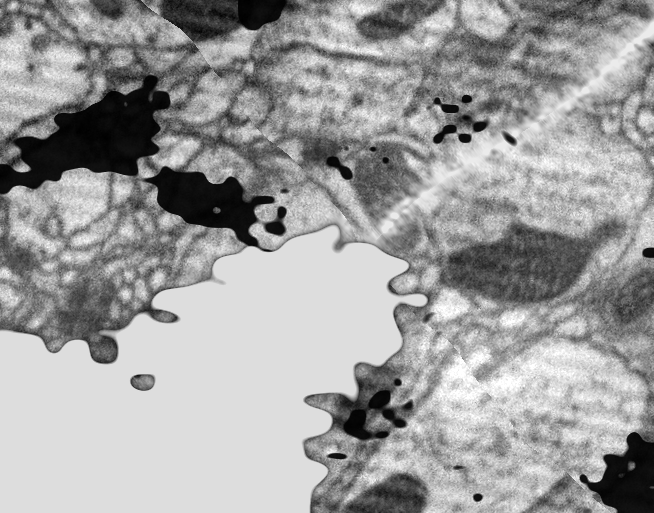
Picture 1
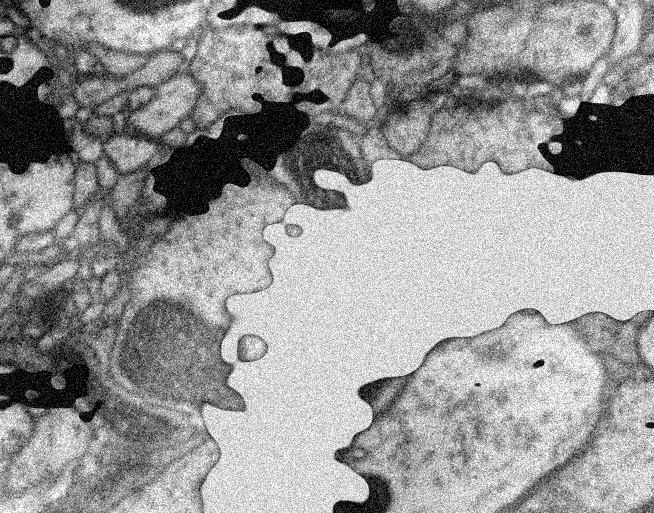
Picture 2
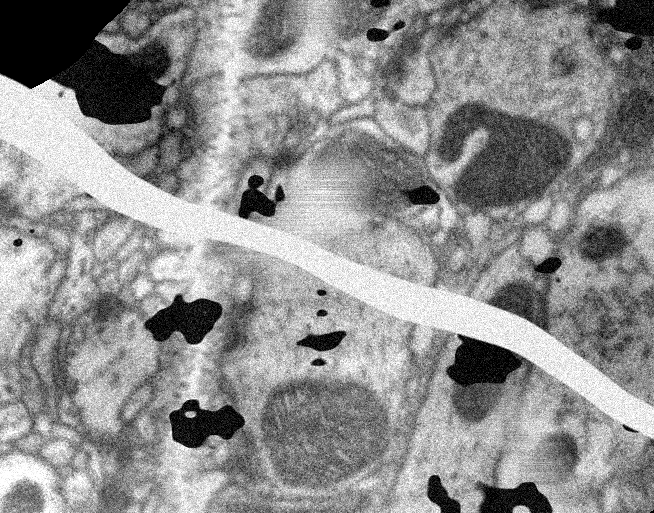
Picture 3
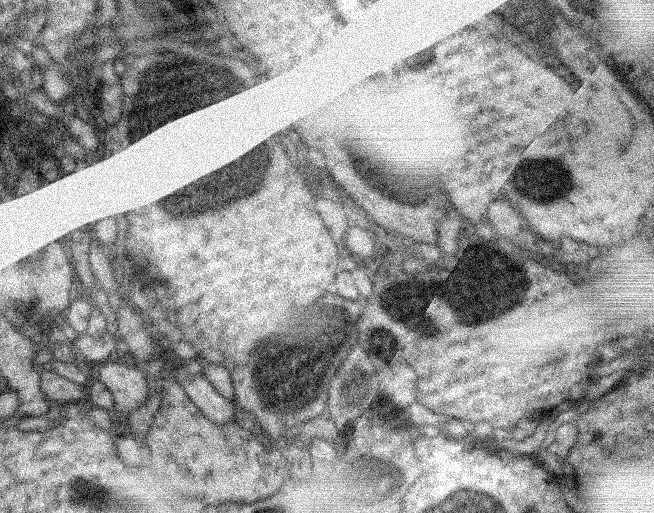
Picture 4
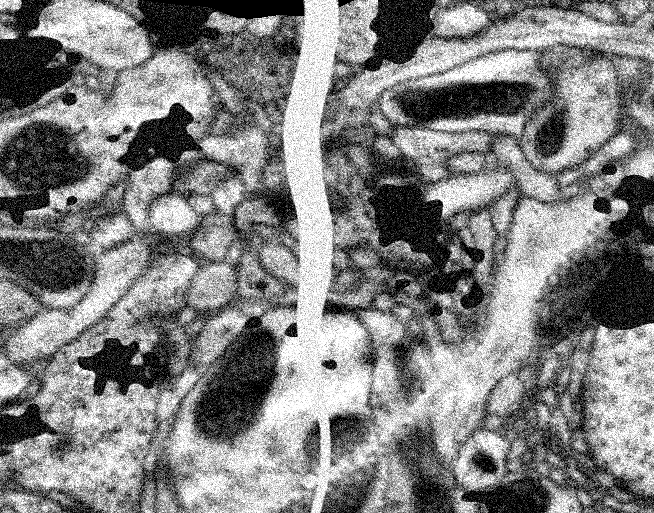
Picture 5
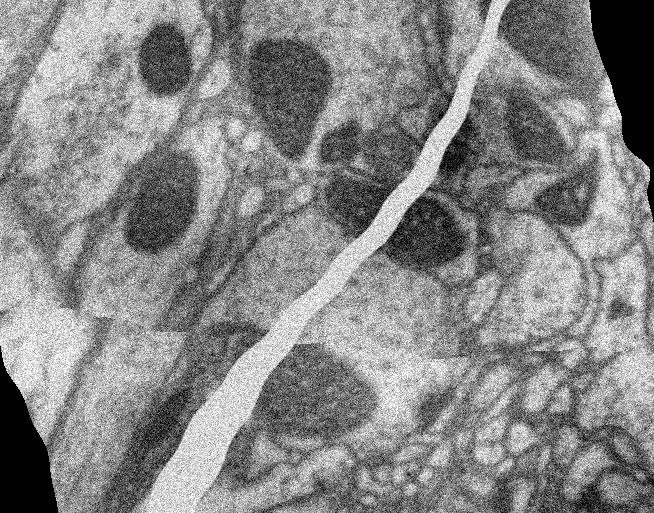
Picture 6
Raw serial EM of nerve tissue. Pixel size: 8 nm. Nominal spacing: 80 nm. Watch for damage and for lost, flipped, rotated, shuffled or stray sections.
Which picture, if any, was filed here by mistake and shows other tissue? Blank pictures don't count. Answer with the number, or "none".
5

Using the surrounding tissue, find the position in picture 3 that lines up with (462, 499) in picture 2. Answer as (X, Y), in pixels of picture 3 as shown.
(653, 380)

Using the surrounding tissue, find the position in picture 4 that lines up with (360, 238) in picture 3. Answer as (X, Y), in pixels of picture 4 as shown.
(279, 295)

